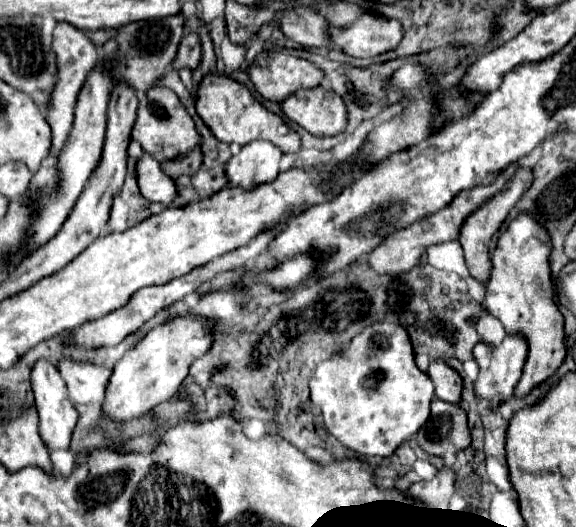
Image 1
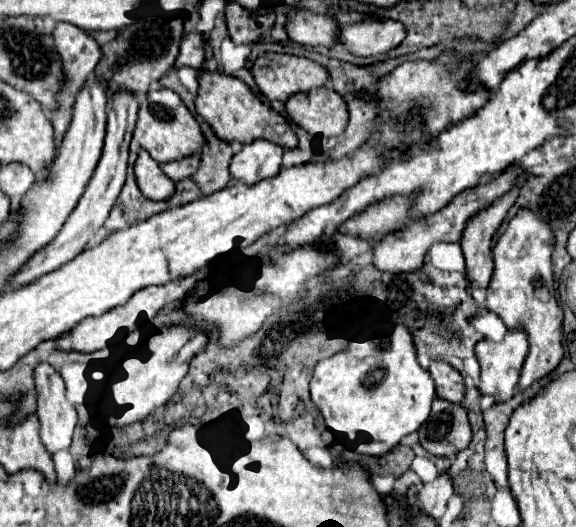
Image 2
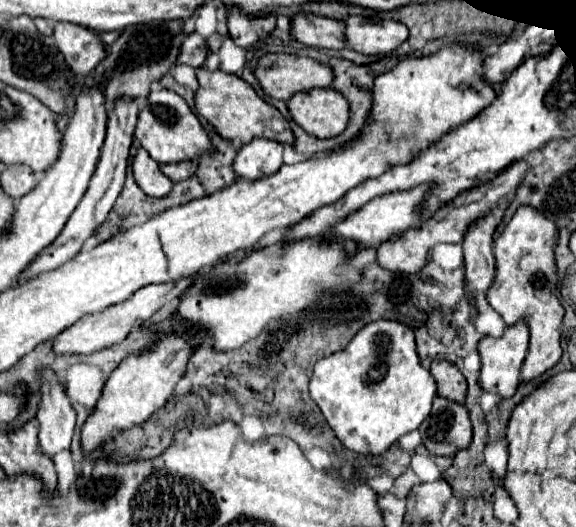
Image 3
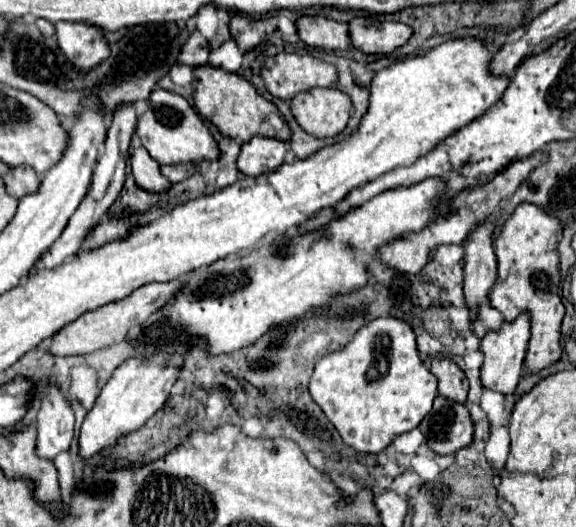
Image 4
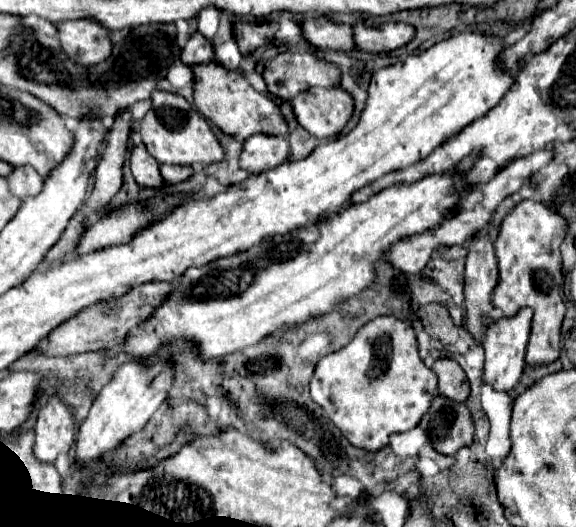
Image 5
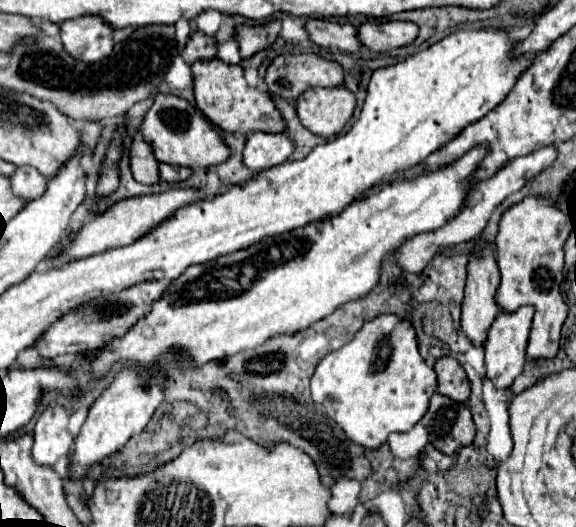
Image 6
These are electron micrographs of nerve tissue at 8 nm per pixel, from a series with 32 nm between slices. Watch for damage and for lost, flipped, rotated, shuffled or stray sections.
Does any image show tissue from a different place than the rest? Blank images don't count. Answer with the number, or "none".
none

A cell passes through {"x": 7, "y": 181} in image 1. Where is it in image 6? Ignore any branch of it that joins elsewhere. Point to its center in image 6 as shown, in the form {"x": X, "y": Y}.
{"x": 27, "y": 183}

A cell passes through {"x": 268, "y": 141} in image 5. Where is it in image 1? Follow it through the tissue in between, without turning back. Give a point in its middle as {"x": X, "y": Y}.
{"x": 259, "y": 163}

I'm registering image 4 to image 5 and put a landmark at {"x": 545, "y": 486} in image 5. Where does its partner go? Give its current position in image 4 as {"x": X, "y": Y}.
{"x": 545, "y": 486}

